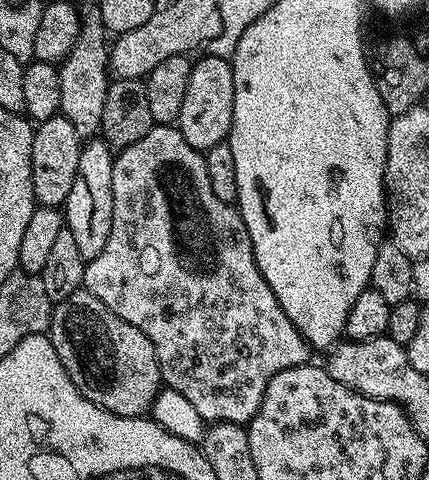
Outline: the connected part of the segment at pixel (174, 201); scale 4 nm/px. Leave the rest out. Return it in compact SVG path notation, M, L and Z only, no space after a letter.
M159 124L148 130L140 142L132 142L132 146L121 149L114 157L112 166L112 230L108 233L108 242L104 242L104 250L96 254L96 258L86 261L86 273L82 279L85 291L92 293L112 314L124 318L136 330L140 330L152 342L156 350L156 358L160 366L163 385L176 394L184 394L188 402L196 409L196 414L200 414L203 422L213 422L215 424L241 424L249 425L250 420L260 410L260 402L268 382L280 370L288 370L297 364L305 364L311 359L312 349L303 340L294 323L284 314L280 302L276 302L276 294L264 282L264 274L256 266L256 258L252 250L252 242L248 238L248 230L242 221L242 215L238 213L234 204L225 204L212 194L212 182L208 182L208 170L206 169L206 157L201 151L188 142L179 134L177 127L169 124Z

